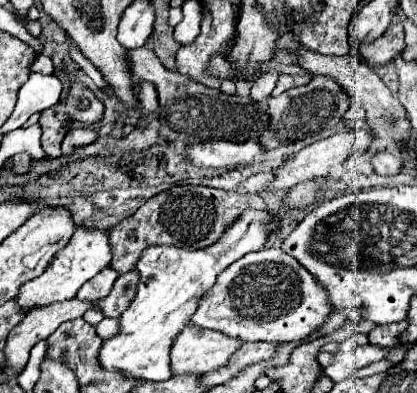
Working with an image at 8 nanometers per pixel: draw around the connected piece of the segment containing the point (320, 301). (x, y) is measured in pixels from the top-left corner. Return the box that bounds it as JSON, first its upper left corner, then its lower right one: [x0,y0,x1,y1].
[191,247,333,341]

